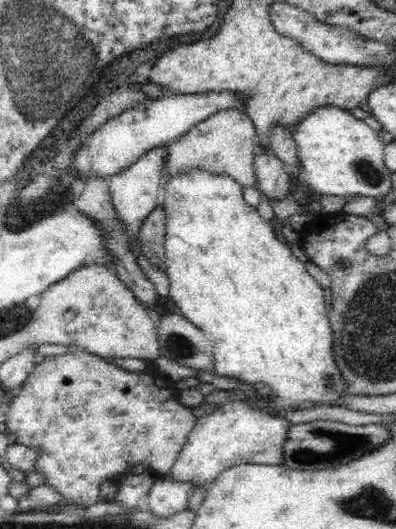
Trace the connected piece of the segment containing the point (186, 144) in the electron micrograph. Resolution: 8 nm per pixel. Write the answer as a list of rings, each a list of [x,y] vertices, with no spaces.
[[[221,110],[199,122],[178,140],[166,146],[162,180],[167,181],[174,175],[181,175],[192,169],[202,169],[216,175],[226,175],[240,186],[256,185],[254,163],[257,145],[254,142],[256,142],[254,124],[244,111]]]

